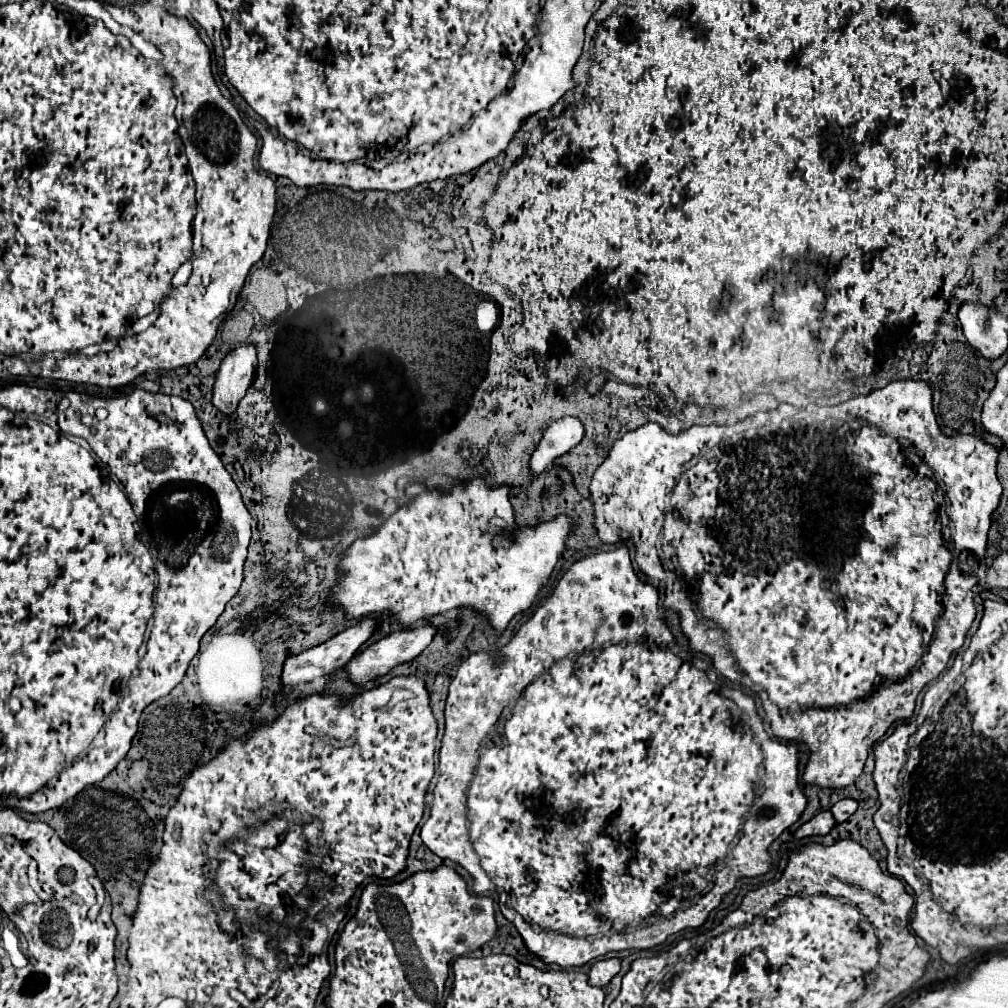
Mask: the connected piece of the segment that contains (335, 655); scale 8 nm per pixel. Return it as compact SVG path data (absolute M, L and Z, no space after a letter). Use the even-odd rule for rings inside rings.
M364 618L364 620L360 620L358 624L354 624L354 626L346 628L346 630L342 630L342 632L338 632L338 634L336 634L334 638L330 638L328 642L324 642L324 644L320 644L320 646L314 646L314 648L310 648L310 650L304 650L304 652L300 652L300 654L288 656L288 660L286 660L286 664L284 664L284 672L282 672L284 694L290 694L292 688L298 686L300 682L314 680L314 678L318 678L318 676L322 676L322 674L330 674L330 672L334 672L334 670L346 666L346 664L354 658L354 654L360 650L360 646L362 646L364 642L368 642L370 636L378 630L378 626L380 626L380 622L378 622L376 618Z

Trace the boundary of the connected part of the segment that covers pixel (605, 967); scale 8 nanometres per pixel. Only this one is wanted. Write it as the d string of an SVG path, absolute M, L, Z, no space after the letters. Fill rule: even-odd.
M618 958L598 960L598 962L592 966L590 974L588 974L588 984L602 988L602 986L606 986L618 972L620 972L620 960L618 960Z

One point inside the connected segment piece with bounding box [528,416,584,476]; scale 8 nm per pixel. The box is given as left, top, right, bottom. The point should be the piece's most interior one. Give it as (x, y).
(560, 436)

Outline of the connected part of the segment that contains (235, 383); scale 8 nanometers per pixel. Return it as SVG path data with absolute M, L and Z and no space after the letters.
M240 346L232 350L220 364L216 372L212 404L224 414L232 416L238 402L244 398L246 390L252 384L256 370L256 346Z

